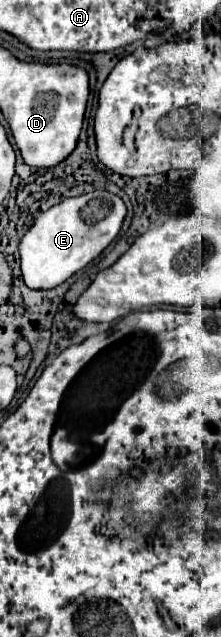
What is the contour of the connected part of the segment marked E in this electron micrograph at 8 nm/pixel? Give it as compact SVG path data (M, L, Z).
M91 191L47 209L23 235L19 245L25 285L35 291L49 291L67 281L73 273L99 257L117 237L125 213L125 203L107 191Z

